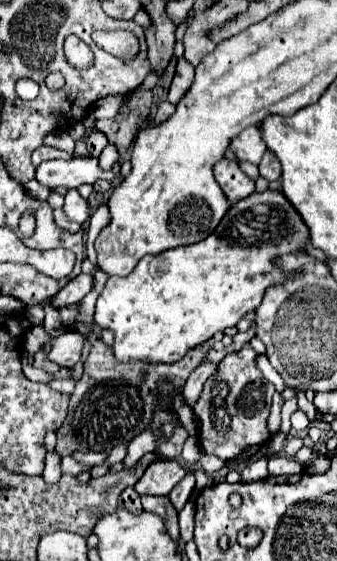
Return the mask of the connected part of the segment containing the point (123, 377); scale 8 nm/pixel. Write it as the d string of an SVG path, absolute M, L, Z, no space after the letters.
M91 334L91 352L85 362L85 372L69 396L69 412L63 426L57 430L55 452L67 456L73 450L79 452L105 452L117 444L129 444L139 432L145 430L151 420L151 410L155 404L155 382L163 376L171 378L175 384L173 394L185 384L193 368L205 358L205 350L191 348L181 362L175 364L151 364L151 362L119 362L99 336Z

